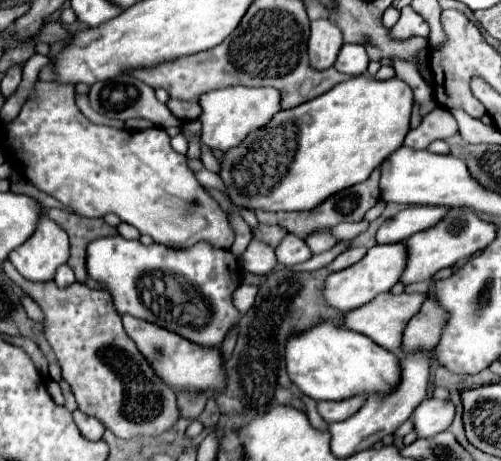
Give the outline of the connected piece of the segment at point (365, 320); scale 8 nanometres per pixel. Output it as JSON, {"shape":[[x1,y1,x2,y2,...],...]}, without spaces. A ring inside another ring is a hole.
{"shape":[[384,292,384,294,378,294,374,300,370,300,368,304,356,308,356,310,350,310,344,318,344,326,354,330,354,332,360,332,368,338,372,338,376,344,380,344,382,348,390,350,390,352,398,352,400,350,400,342,402,342,402,332,404,332,404,326,408,324,408,320,412,318,412,314,416,314,416,310,420,310,422,302,428,298,428,294,420,294,420,292,414,292,414,294,390,294,390,292]]}

